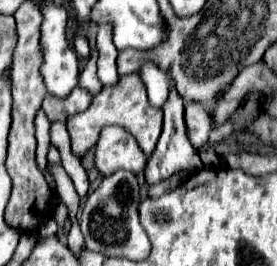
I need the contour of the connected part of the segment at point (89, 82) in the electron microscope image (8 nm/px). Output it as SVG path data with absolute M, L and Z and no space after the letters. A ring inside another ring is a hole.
M94 48L90 52L90 60L88 60L84 72L80 74L80 86L86 88L86 90L90 90L92 94L98 94L102 90L102 82L96 76L96 60L98 60L98 50Z

